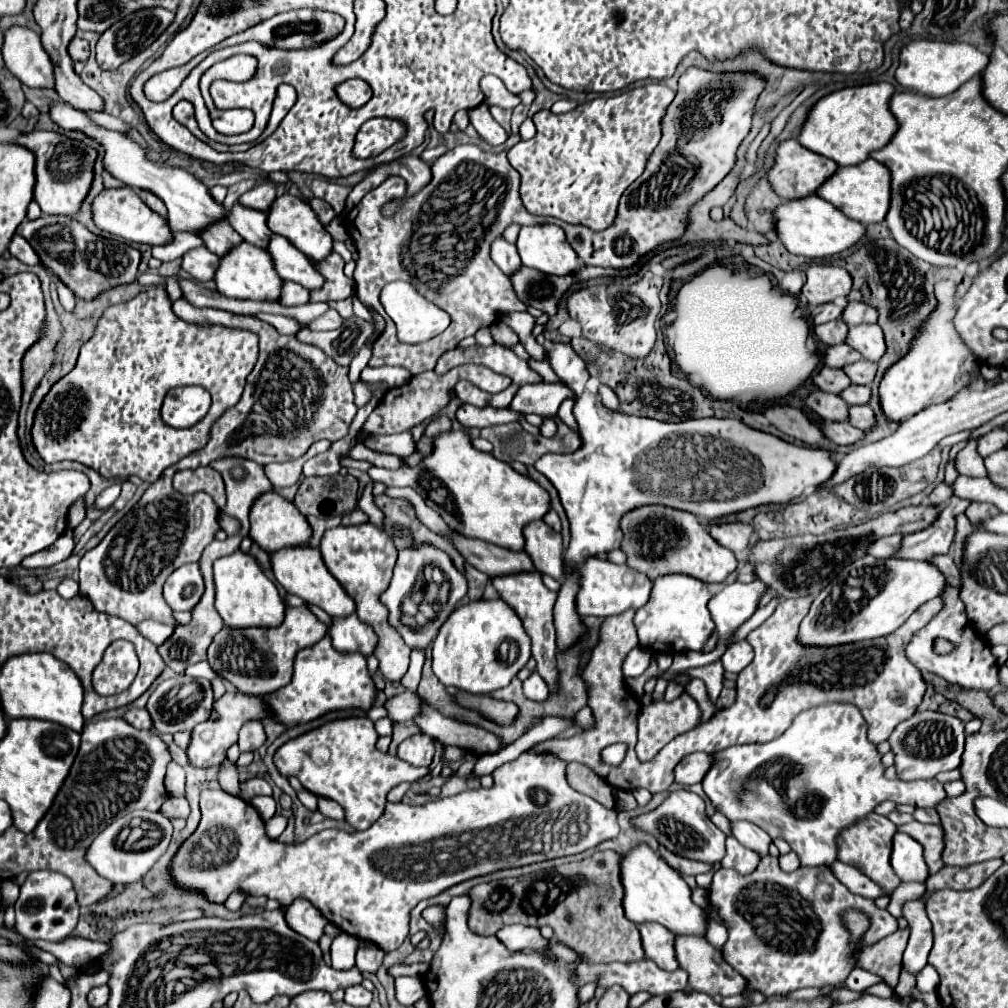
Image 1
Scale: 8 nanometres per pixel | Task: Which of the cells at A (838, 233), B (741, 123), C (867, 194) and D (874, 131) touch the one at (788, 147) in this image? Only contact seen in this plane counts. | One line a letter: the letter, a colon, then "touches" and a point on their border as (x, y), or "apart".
A: touches (800, 198)
B: apart
C: touches (827, 180)
D: touches (817, 153)

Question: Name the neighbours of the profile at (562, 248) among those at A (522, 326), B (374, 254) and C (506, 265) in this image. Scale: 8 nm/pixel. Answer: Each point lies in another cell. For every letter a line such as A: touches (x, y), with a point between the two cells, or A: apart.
A: apart
B: touches (545, 223)
C: touches (519, 255)

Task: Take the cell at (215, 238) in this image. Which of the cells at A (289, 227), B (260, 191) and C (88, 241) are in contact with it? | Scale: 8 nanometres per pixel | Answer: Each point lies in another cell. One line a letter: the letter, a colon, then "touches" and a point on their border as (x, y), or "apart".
A: apart
B: apart
C: apart

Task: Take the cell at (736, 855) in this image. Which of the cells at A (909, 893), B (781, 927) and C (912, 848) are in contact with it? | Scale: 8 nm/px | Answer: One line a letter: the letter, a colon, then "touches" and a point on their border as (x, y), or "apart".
A: apart
B: touches (739, 872)
C: apart

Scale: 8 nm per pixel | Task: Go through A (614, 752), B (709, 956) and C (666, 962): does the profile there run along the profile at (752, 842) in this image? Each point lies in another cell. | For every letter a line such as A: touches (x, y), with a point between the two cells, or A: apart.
A: apart
B: apart
C: apart

